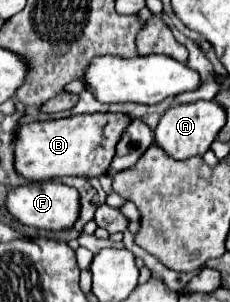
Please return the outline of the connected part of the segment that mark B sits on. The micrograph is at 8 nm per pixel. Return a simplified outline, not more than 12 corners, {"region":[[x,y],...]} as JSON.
{"region":[[128,114],[18,128],[16,170],[42,182],[102,176]]}

